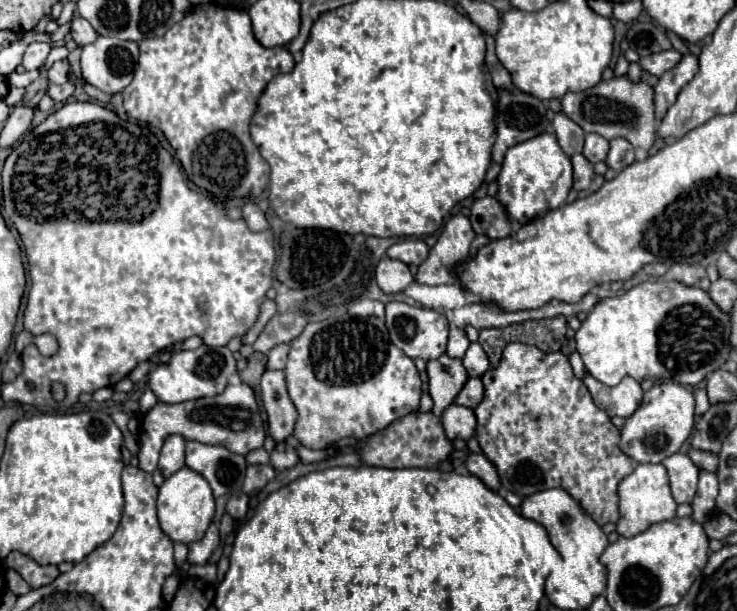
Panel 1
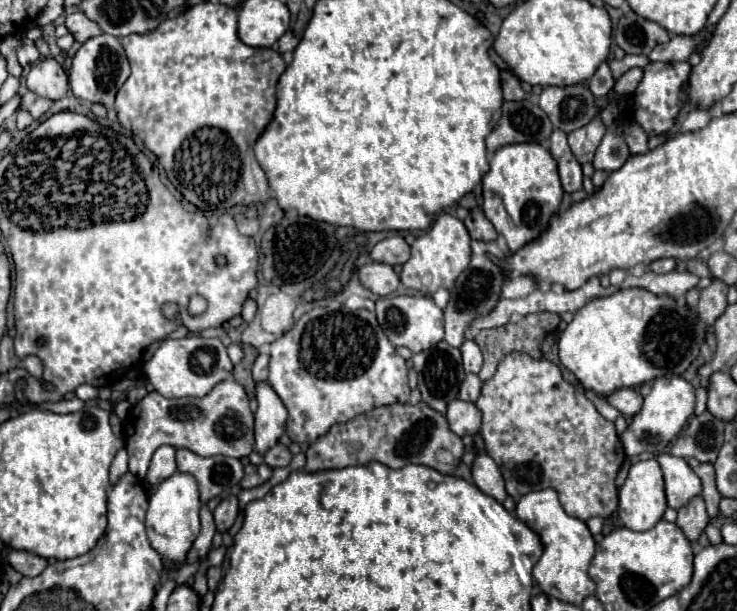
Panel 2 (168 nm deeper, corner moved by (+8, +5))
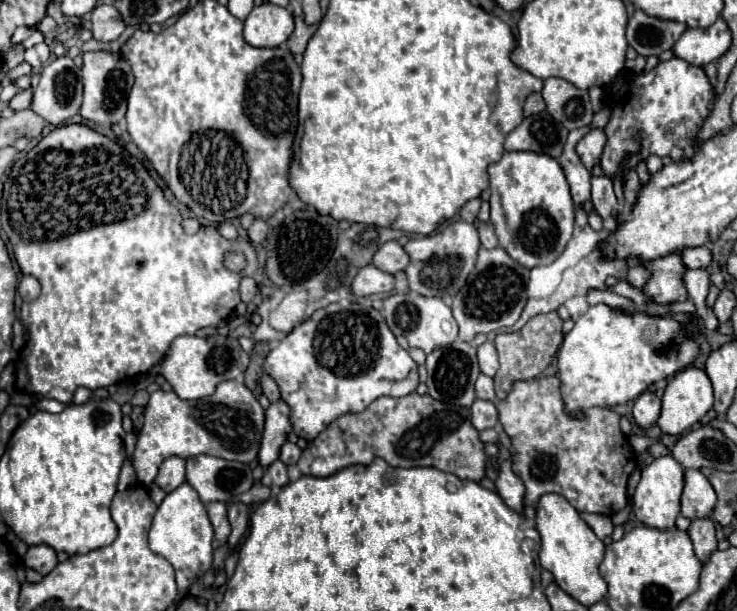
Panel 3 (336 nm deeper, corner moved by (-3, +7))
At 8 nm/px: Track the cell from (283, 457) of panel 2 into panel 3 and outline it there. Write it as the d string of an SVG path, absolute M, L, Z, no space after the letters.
M285 443L283 447L281 447L281 461L285 463L285 465L295 465L297 461L299 461L299 457L301 457L301 449L295 445L295 443Z

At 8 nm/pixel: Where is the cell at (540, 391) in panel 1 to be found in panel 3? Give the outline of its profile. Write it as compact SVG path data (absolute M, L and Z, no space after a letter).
M557 377L517 381L513 385L513 391L503 401L497 401L497 409L499 421L515 447L513 471L525 485L527 505L537 505L539 499L547 493L563 495L577 511L599 515L615 515L627 505L627 479L635 469L635 453L631 451L627 437L621 433L619 415L613 409L591 407L585 411L583 419L571 419L563 411Z

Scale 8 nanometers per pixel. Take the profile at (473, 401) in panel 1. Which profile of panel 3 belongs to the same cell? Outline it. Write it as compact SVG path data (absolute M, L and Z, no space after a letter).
M479 375L477 383L475 383L475 393L477 399L485 399L485 401L495 401L495 391L493 391L493 379L487 375Z

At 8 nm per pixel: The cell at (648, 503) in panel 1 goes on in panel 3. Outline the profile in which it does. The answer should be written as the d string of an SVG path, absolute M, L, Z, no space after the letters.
M659 457L655 459L649 467L645 467L641 471L641 481L635 489L633 495L633 513L635 517L655 529L673 529L675 527L675 519L679 515L679 499L681 499L681 491L683 491L685 479L683 479L683 467L671 457Z

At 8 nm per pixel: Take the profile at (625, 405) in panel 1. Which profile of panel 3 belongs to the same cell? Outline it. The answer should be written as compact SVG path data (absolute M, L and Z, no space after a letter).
M645 391L633 405L633 419L641 429L649 429L659 419L659 409L661 409L661 399L655 393Z

